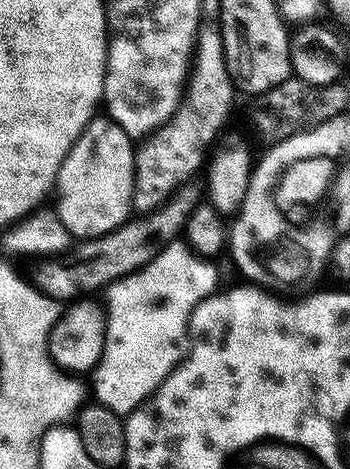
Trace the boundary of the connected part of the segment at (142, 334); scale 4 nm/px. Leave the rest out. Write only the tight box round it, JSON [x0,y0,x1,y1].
[92,241,219,417]

